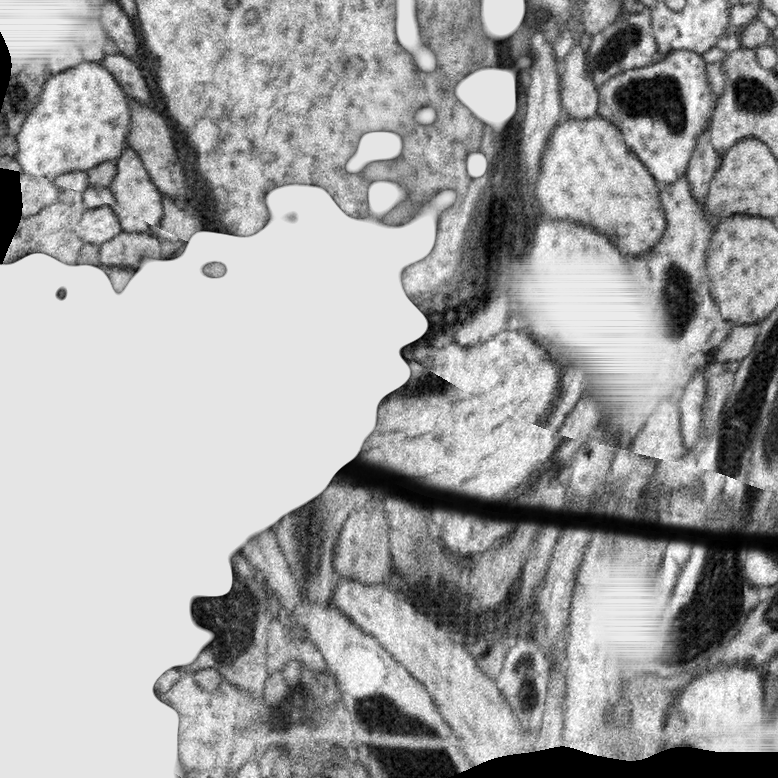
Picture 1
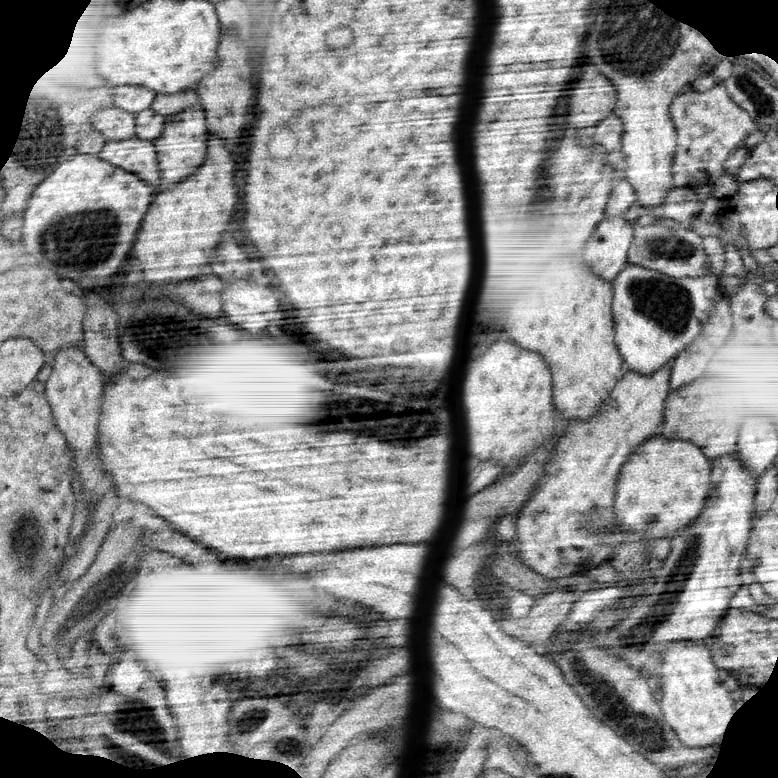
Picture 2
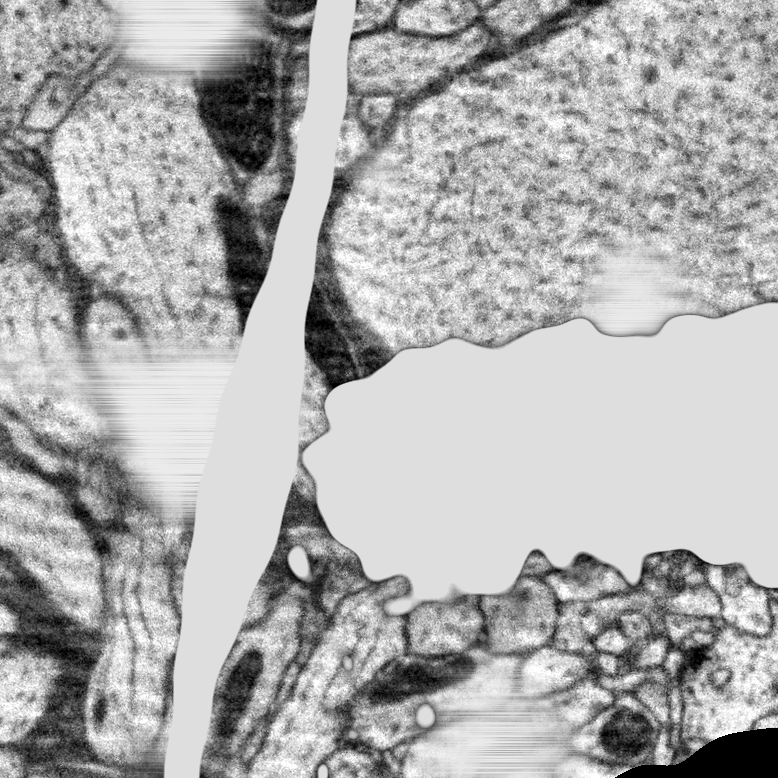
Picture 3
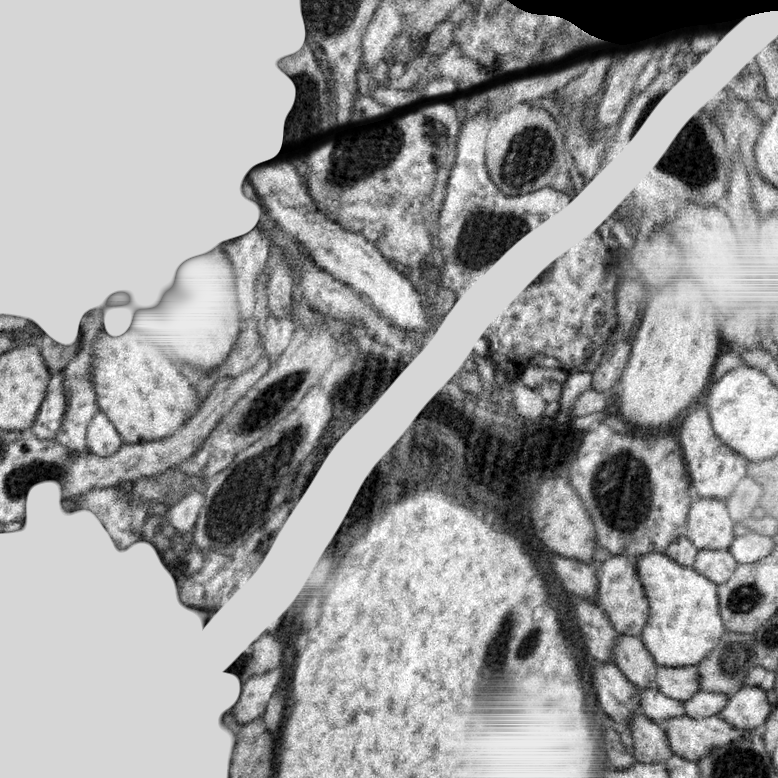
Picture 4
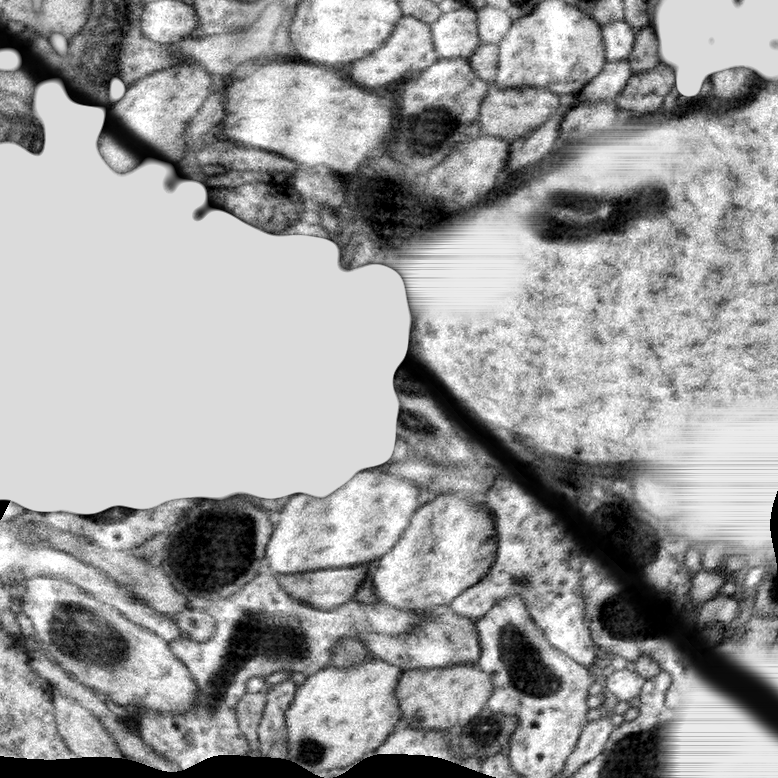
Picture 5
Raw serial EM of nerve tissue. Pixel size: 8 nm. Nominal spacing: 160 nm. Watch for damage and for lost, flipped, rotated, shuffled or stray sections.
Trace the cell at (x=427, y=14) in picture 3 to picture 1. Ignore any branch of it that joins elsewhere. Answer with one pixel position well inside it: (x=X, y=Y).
(x=140, y=203)

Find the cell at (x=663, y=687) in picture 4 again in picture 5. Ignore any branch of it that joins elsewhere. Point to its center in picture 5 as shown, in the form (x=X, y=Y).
(x=620, y=37)

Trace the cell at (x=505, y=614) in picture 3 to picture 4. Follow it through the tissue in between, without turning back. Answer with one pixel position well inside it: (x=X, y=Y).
(x=11, y=389)

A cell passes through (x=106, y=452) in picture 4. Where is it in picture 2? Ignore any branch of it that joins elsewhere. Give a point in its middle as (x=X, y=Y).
(x=658, y=314)

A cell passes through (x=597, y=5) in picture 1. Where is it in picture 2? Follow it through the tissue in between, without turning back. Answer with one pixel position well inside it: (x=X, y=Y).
(x=679, y=205)

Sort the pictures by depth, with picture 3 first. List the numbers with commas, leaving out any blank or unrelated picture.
3, 2, 1, 5, 4

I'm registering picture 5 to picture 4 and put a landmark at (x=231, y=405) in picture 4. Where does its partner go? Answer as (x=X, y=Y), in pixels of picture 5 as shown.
(x=433, y=477)

